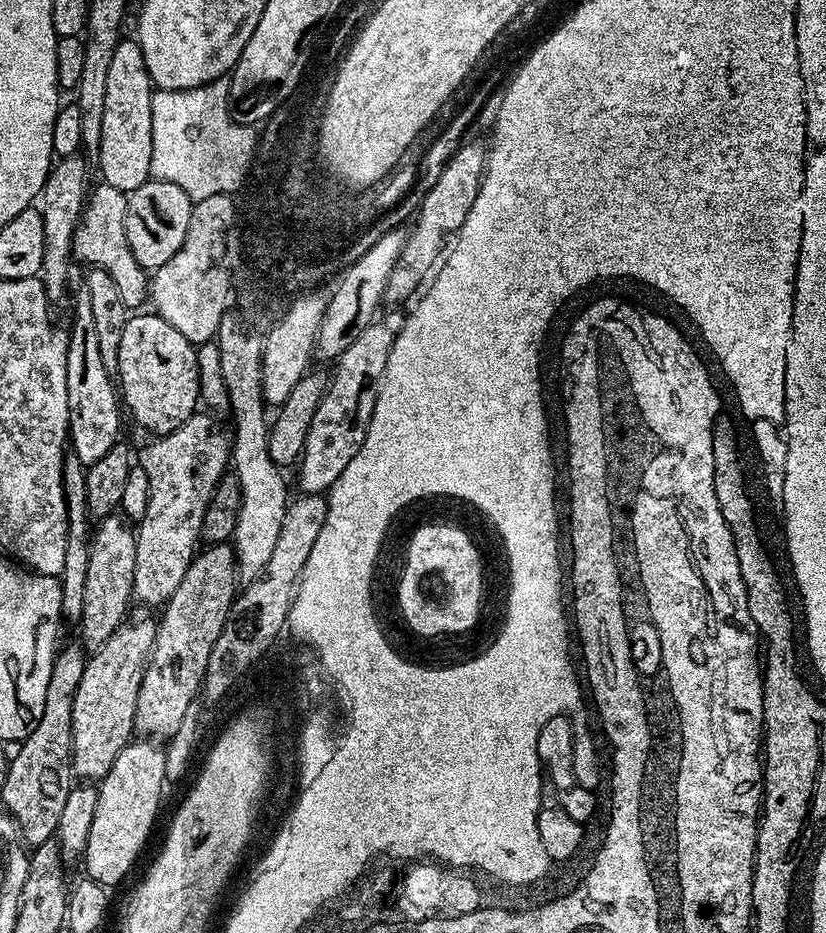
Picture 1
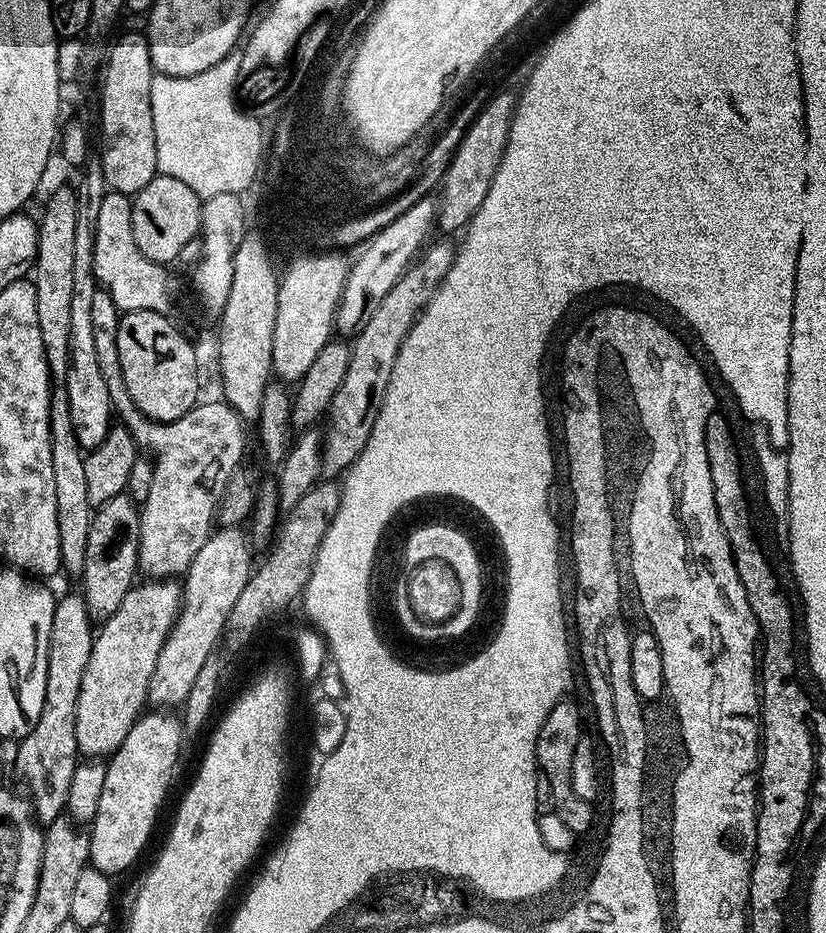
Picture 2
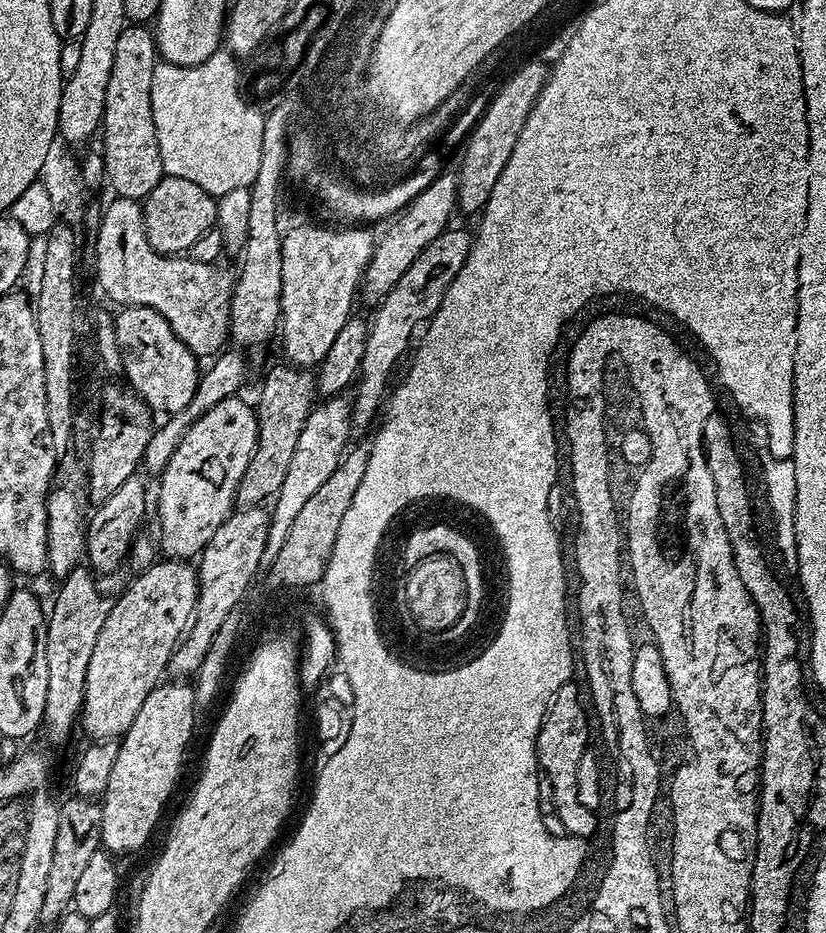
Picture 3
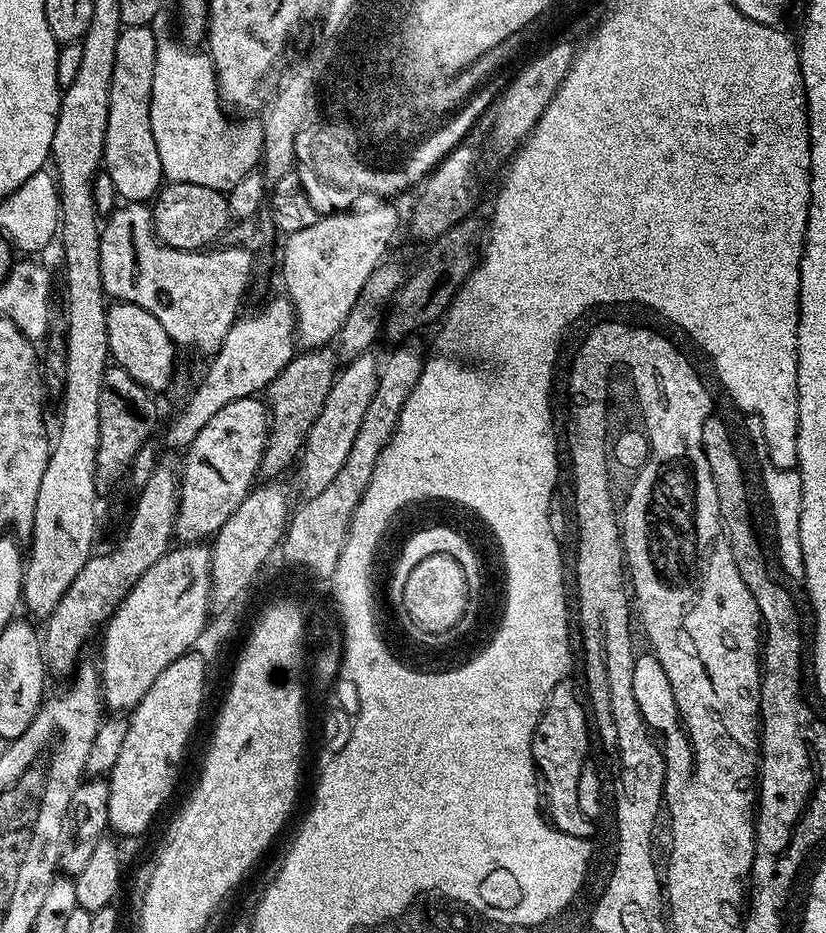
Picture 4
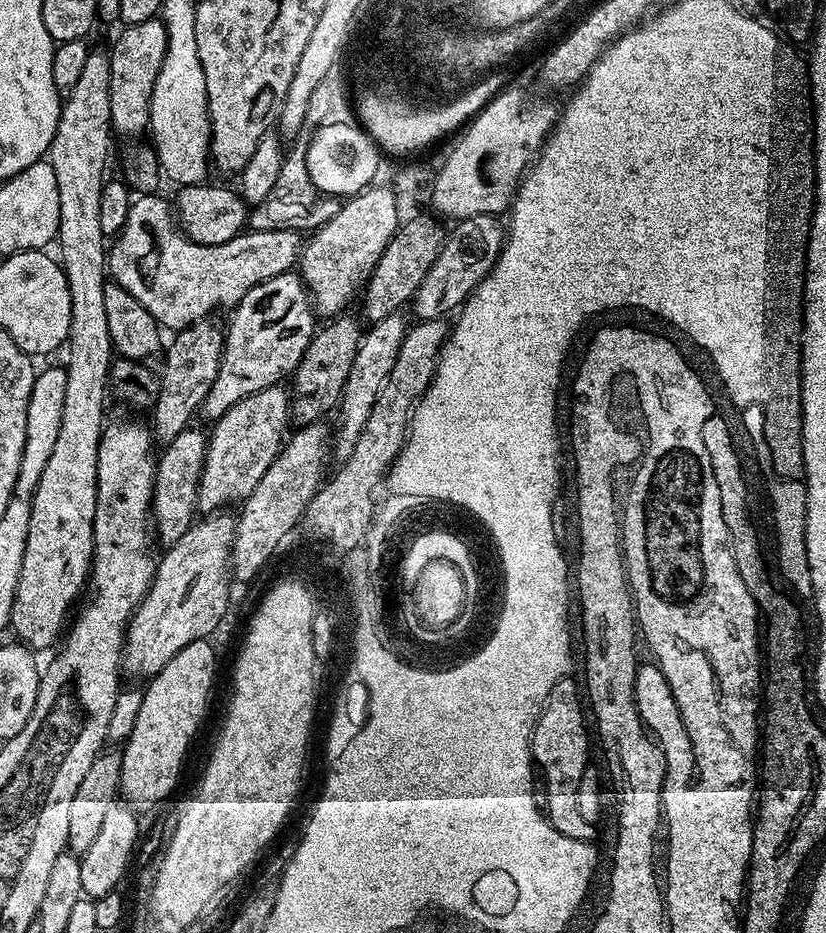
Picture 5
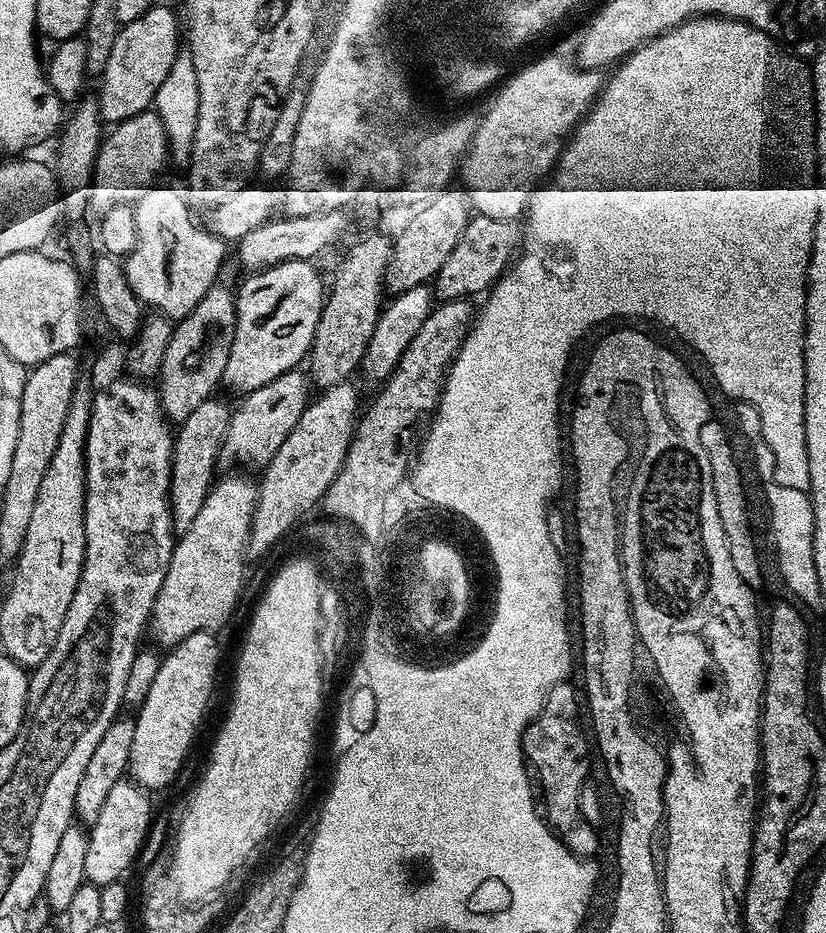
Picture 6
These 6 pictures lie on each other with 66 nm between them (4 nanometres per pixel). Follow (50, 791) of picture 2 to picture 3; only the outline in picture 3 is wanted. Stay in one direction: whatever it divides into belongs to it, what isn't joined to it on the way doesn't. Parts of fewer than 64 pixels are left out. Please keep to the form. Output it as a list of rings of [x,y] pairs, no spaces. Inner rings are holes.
[[[84,564],[76,565],[71,571],[67,573],[63,580],[61,581],[62,586],[59,588],[54,602],[47,609],[46,619],[48,625],[46,626],[46,706],[44,707],[44,718],[42,721],[42,732],[48,735],[48,740],[52,744],[64,744],[72,736],[72,727],[77,727],[78,717],[84,706],[84,691],[86,690],[86,666],[90,666],[90,658],[94,654],[94,645],[98,642],[98,634],[102,634],[102,625],[106,623],[106,618],[110,610],[113,608],[115,601],[110,595],[109,597],[102,594],[95,582],[97,579],[95,575],[91,572],[91,569]]]

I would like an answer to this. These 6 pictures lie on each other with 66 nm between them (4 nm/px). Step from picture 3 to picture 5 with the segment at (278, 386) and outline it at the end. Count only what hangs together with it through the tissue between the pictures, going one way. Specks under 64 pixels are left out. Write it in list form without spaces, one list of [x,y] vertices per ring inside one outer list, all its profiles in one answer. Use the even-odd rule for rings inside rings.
[[[348,315],[331,317],[317,327],[312,334],[311,342],[306,346],[306,354],[302,354],[302,362],[298,362],[296,371],[292,373],[290,377],[290,420],[293,425],[303,426],[323,421],[324,415],[328,411],[331,413],[340,403],[343,386],[346,384],[346,378],[349,377],[350,366],[353,365],[362,337],[361,321],[359,319],[356,321],[354,317]]]

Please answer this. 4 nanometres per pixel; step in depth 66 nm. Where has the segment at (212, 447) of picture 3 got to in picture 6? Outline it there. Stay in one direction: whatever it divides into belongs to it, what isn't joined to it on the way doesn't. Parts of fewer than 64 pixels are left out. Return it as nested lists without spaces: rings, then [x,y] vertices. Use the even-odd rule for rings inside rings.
[[[293,370],[282,374],[278,378],[274,378],[274,382],[266,382],[266,386],[258,386],[258,390],[247,393],[243,397],[244,400],[240,404],[240,409],[233,411],[229,418],[229,428],[226,430],[224,444],[220,447],[219,459],[225,464],[245,464],[248,468],[263,469],[274,458],[274,454],[278,454],[278,446],[282,446],[282,442],[286,442],[286,434],[290,434],[290,430],[294,430],[294,426],[298,426],[298,418],[302,418],[302,414],[308,409],[310,403],[310,395],[308,396],[308,388],[310,389],[310,380],[303,371]]]

